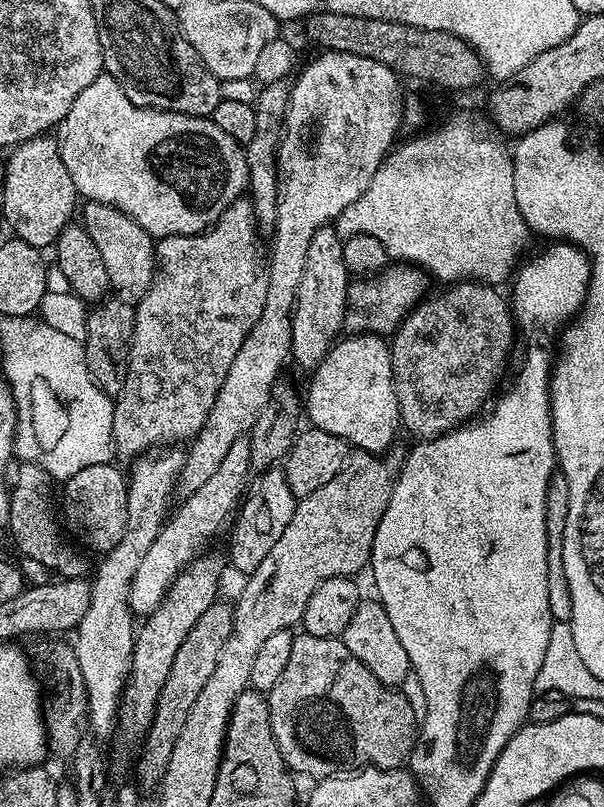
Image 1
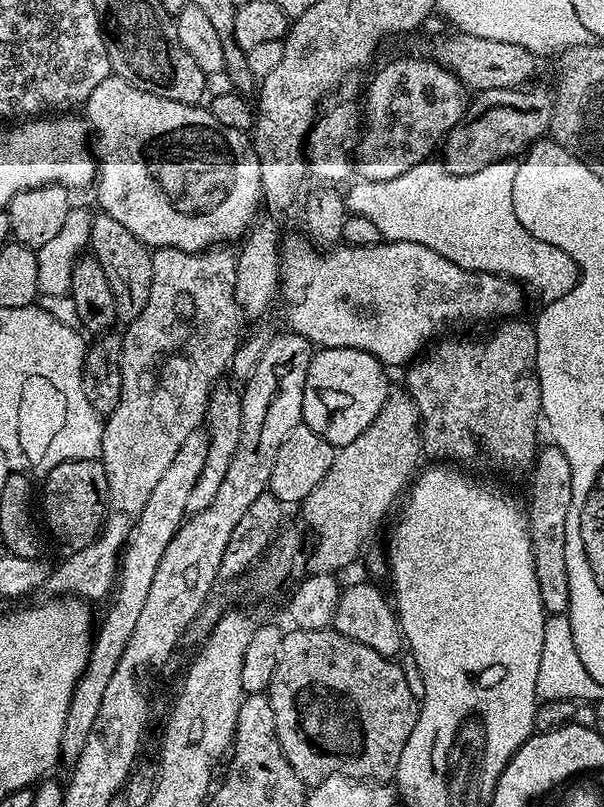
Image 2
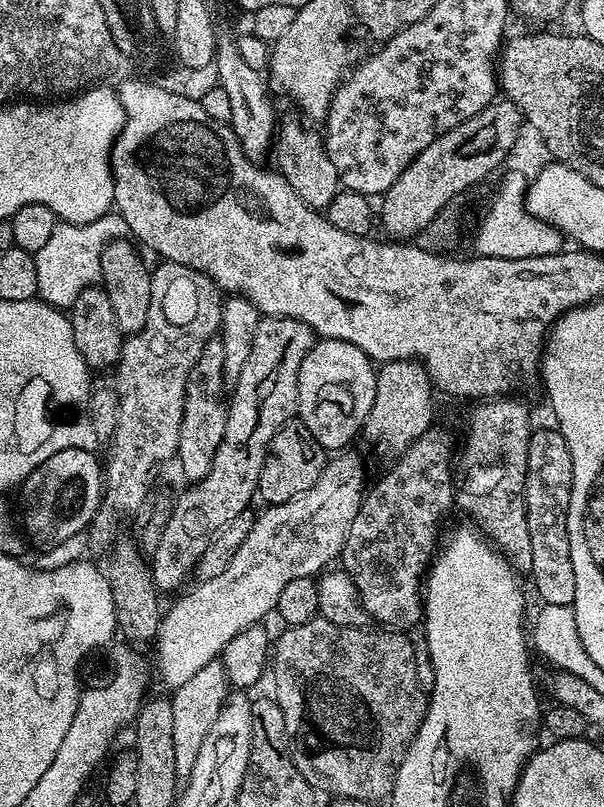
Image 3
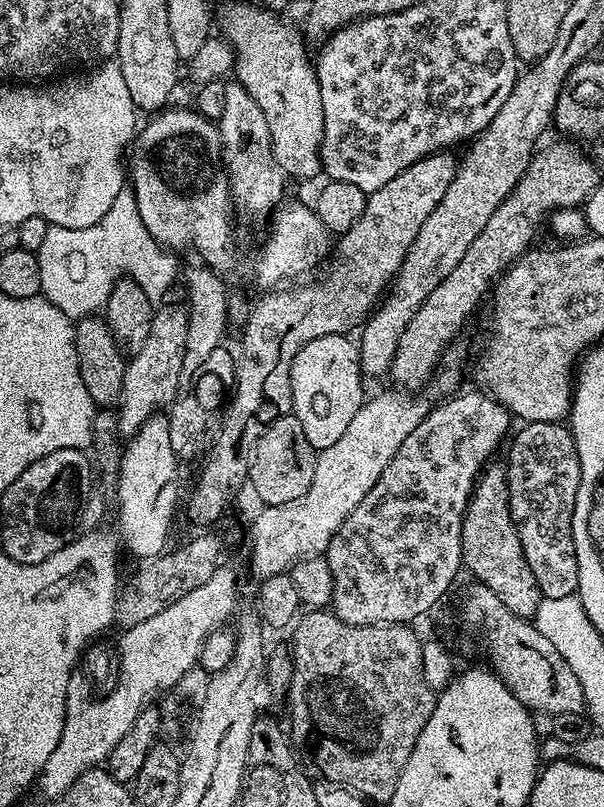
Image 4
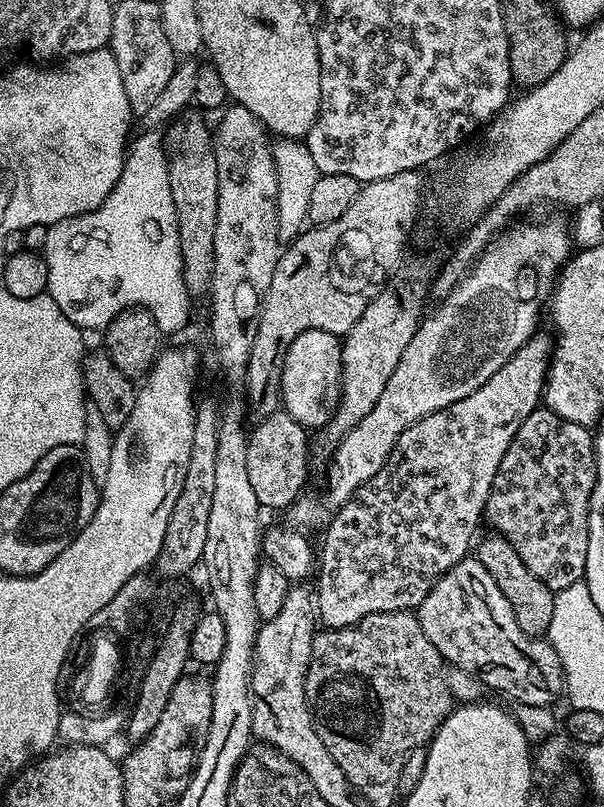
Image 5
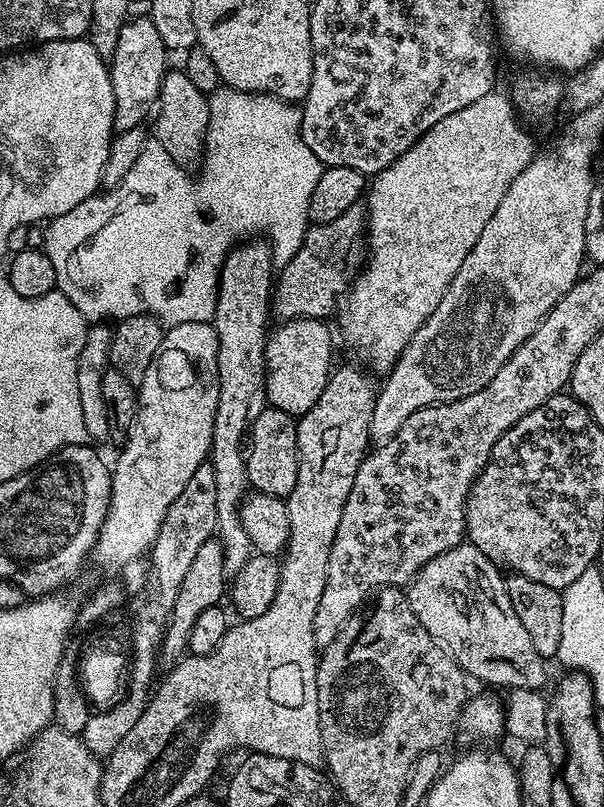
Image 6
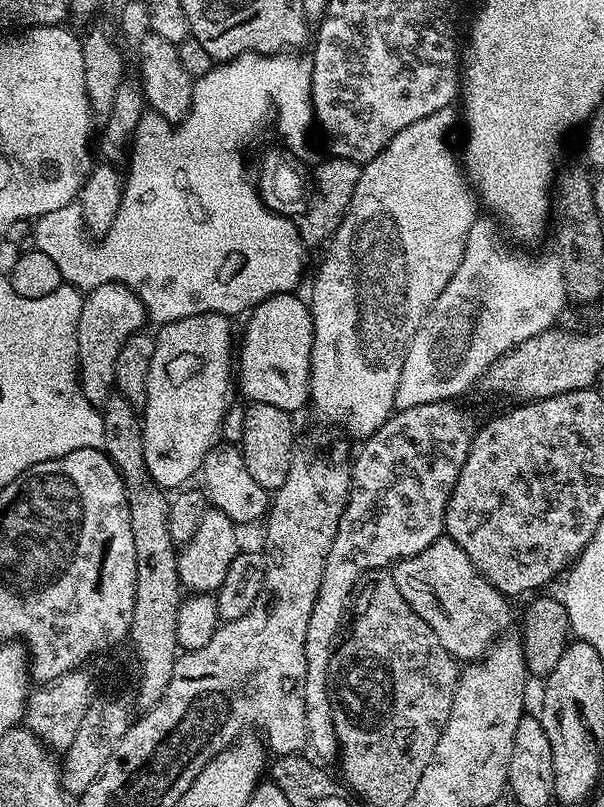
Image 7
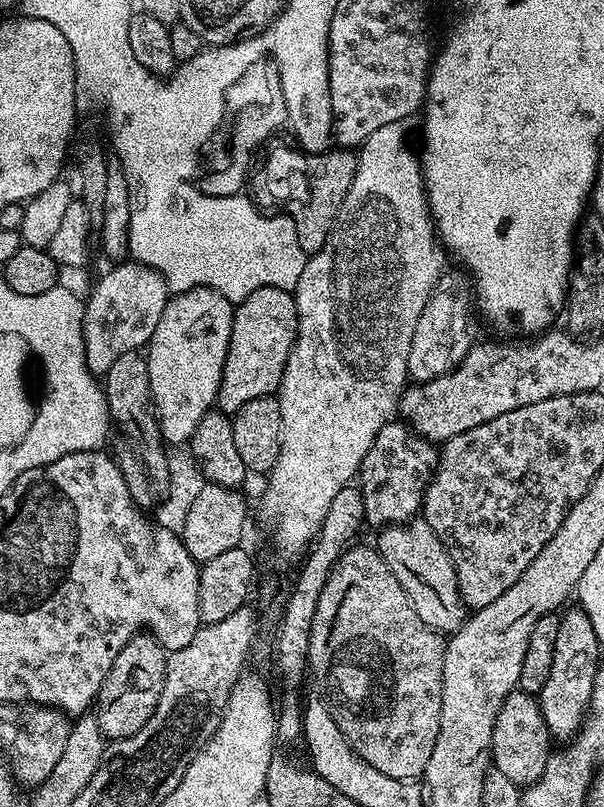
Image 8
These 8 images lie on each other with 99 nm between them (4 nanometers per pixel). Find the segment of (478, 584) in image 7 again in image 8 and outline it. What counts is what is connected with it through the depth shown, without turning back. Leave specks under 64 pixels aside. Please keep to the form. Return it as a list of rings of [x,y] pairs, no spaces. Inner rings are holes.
[[[423,518],[413,519],[409,524],[384,526],[379,532],[380,537],[374,541],[375,547],[386,566],[390,566],[390,574],[394,574],[402,590],[406,590],[418,618],[441,634],[458,631],[466,619],[466,605],[460,597],[454,562],[438,534],[430,530]]]

